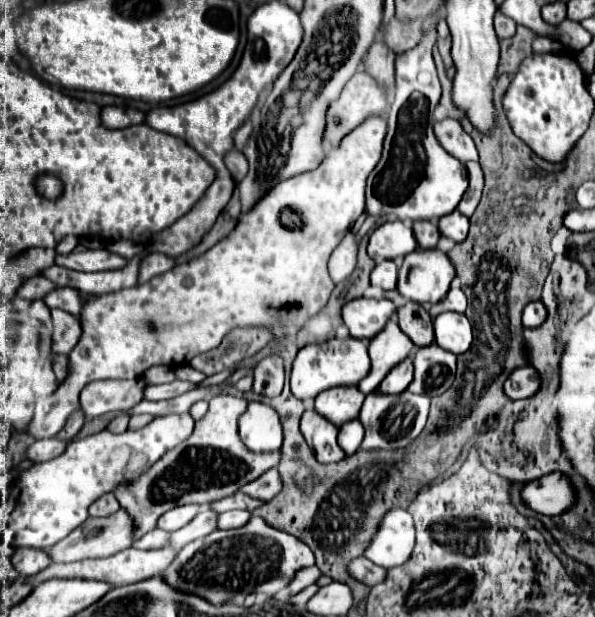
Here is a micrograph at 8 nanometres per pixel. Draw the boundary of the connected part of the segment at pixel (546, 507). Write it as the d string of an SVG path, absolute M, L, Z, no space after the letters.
M558 471L530 481L522 491L522 499L530 509L542 515L562 515L576 505L570 479Z

